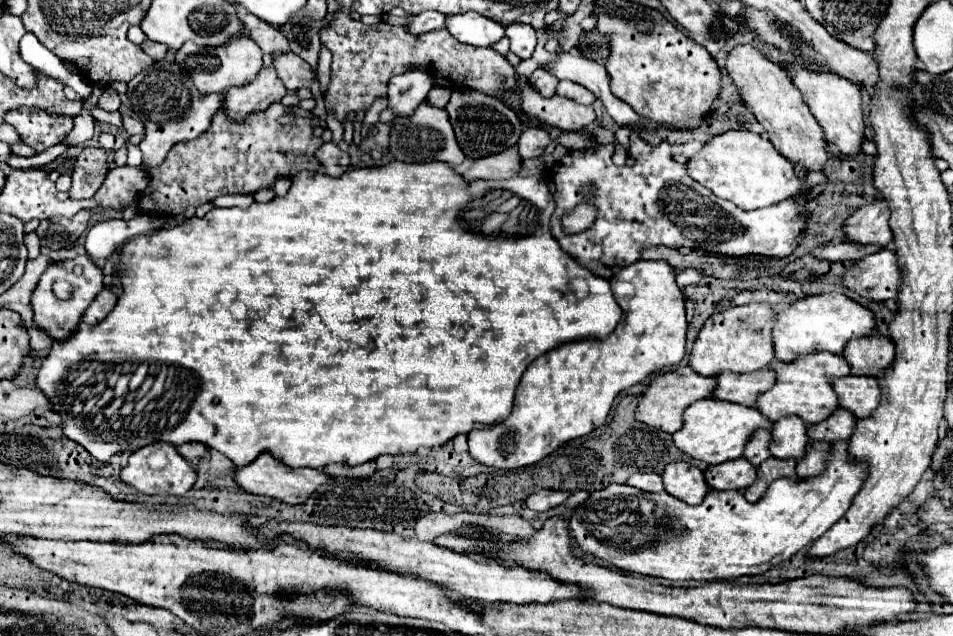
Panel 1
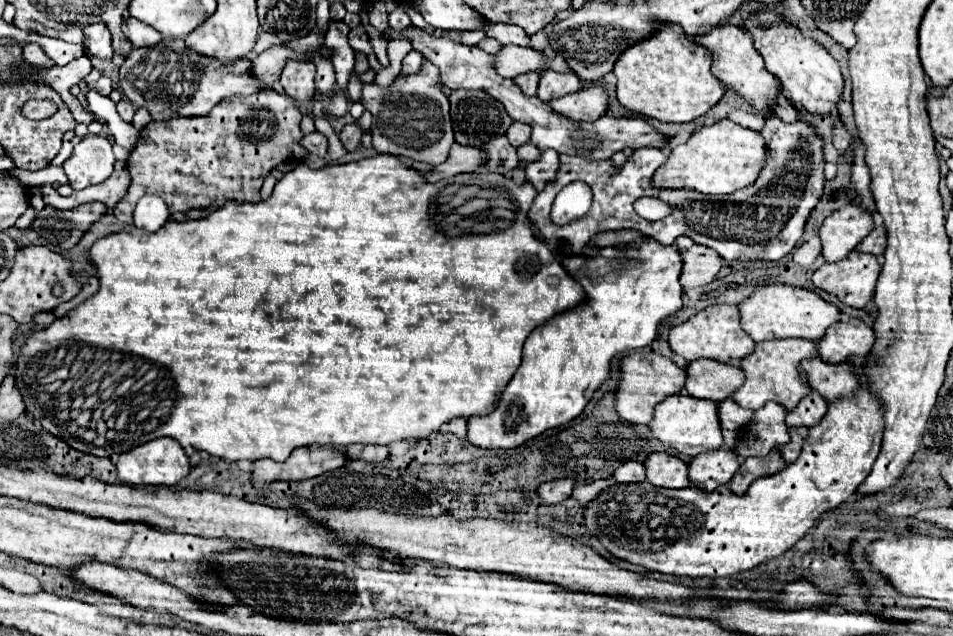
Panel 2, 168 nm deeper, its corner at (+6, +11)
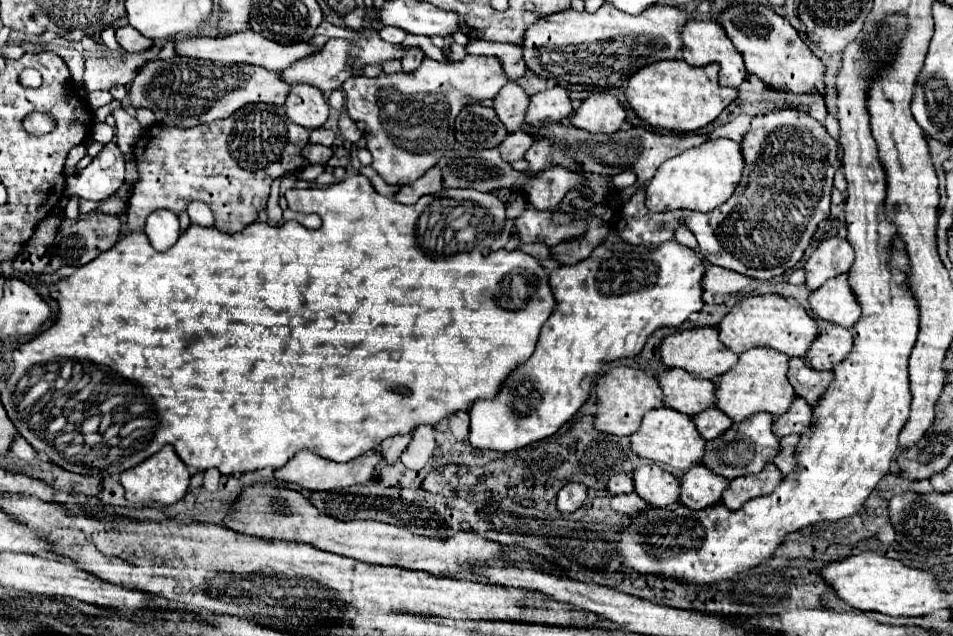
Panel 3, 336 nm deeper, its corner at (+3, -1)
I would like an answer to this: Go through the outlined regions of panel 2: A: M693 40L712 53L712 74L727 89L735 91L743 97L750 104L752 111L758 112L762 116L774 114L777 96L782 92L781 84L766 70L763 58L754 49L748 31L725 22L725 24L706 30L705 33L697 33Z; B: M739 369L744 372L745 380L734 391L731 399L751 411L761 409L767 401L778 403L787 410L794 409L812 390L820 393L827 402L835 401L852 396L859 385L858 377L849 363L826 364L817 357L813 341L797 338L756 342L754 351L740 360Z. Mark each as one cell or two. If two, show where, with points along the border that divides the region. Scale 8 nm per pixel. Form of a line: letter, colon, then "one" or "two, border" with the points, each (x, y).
A: one
B: two, border (816, 356), (802, 358), (798, 365), (806, 382), (813, 389)

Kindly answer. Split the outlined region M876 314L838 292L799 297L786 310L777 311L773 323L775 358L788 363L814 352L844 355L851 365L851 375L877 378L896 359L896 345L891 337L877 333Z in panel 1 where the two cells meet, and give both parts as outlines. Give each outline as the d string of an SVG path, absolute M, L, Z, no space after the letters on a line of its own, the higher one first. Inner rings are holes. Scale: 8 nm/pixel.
M836 291L828 294L804 294L789 308L777 311L774 315L775 358L788 363L814 352L828 351L831 354L843 355L847 351L850 339L878 334L876 326L878 326L876 314L844 294L838 294Z
M875 334L850 339L844 358L851 365L851 375L877 378L896 359L896 345L891 337Z

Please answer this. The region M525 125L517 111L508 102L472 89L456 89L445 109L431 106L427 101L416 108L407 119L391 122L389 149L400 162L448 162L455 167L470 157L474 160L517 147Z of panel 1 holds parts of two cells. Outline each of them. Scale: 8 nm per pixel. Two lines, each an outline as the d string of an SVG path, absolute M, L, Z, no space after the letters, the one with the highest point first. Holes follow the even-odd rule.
M472 89L453 90L445 112L449 116L460 149L464 151L465 157L474 160L517 147L518 139L526 127L520 114L510 108L508 102Z
M427 101L416 108L407 119L395 119L391 122L392 133L389 135L389 149L392 156L400 162L448 162L455 167L465 160L465 154L456 141L455 133L445 109L431 106Z

